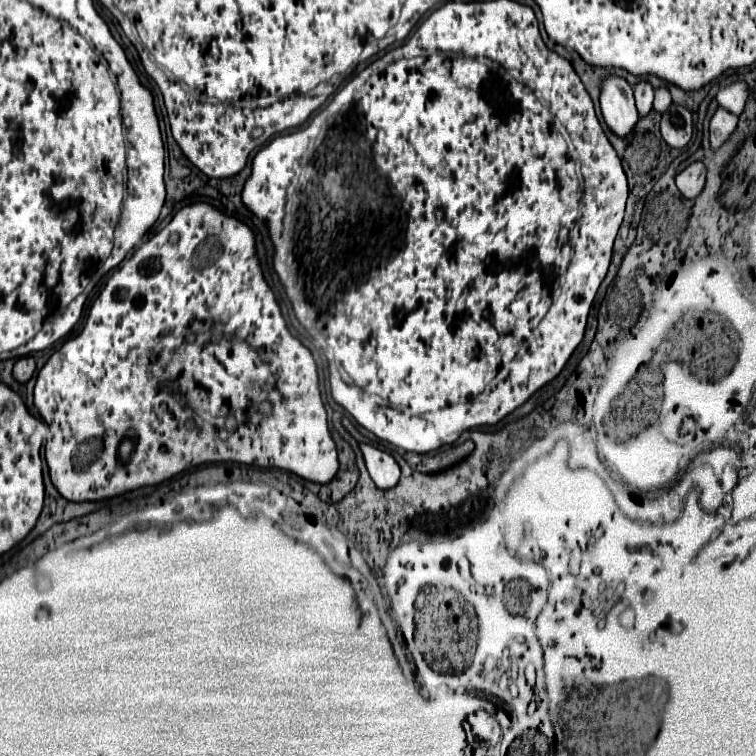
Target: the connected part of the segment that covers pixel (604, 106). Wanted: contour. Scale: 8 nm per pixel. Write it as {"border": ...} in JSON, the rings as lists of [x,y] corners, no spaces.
{"border":[[[609,77],[601,87],[601,113],[609,129],[619,137],[625,139],[633,133],[639,113],[635,109],[633,89],[621,77]]]}

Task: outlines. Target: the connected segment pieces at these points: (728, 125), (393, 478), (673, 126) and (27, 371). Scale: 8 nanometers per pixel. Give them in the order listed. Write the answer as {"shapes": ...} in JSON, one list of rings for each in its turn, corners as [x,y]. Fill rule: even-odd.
{"shapes":[[[[719,107],[717,113],[713,115],[711,127],[709,127],[709,133],[711,133],[711,149],[713,151],[721,149],[721,145],[733,135],[735,129],[737,129],[737,117],[733,117],[731,113],[727,113],[727,111],[723,111]]],[[[361,445],[361,451],[363,451],[369,475],[375,481],[375,485],[379,489],[395,487],[397,479],[401,477],[401,469],[399,469],[397,461],[389,453],[379,451],[379,449],[371,447],[371,445]]],[[[671,105],[661,117],[661,135],[669,147],[683,149],[693,135],[693,121],[689,109],[681,105]]],[[[27,355],[27,357],[21,357],[21,359],[15,363],[15,367],[13,367],[13,377],[15,377],[19,383],[27,383],[27,381],[31,379],[33,371],[35,371],[35,359],[33,359],[31,355]]]]}

